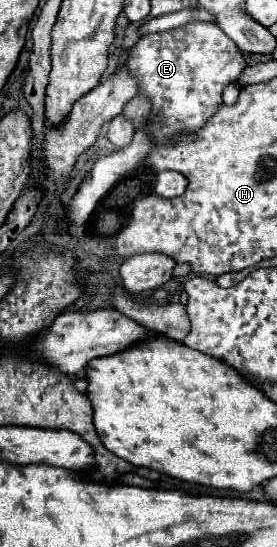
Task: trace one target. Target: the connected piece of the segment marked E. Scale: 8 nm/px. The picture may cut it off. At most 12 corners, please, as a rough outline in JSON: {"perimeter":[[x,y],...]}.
{"perimeter":[[215,22],[125,60],[155,144],[199,132],[247,62]]}

